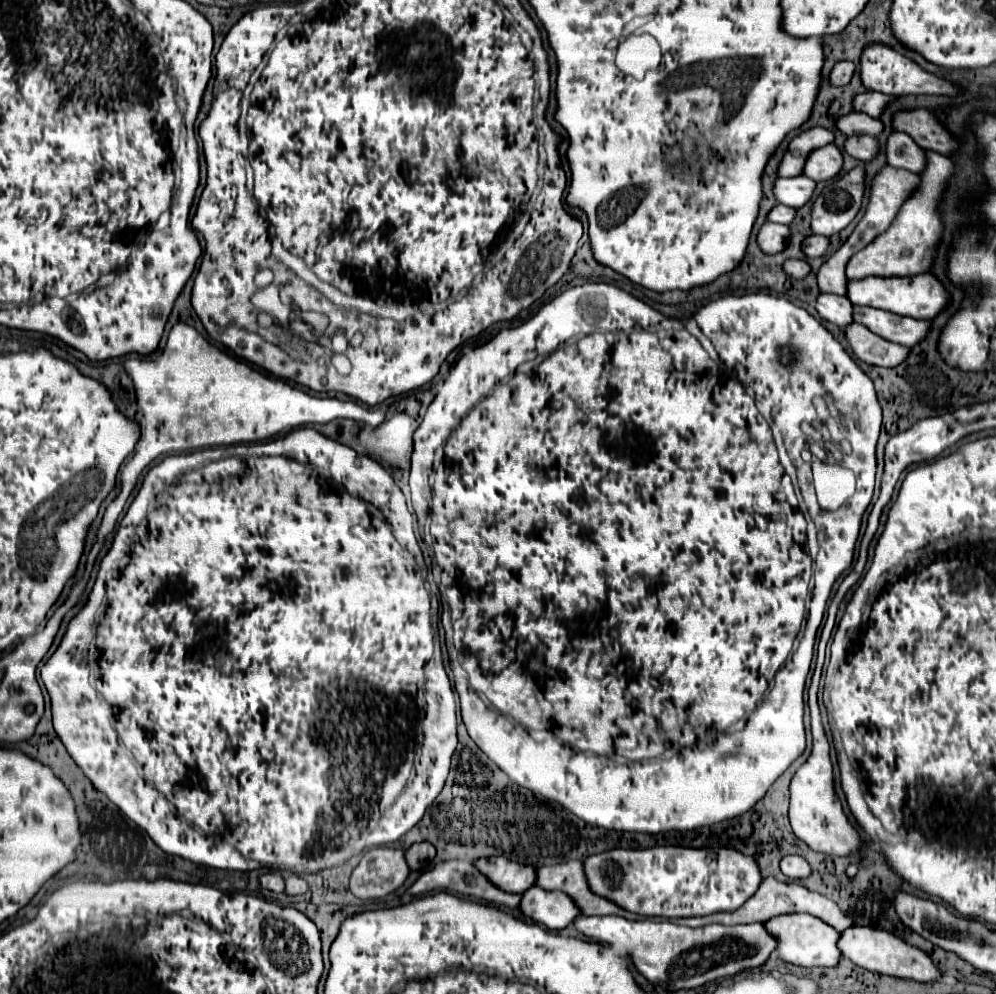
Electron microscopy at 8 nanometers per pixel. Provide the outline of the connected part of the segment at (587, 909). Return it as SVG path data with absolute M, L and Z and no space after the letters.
M568 861L536 869L536 885L546 891L564 891L578 905L582 915L620 915L626 919L634 917L630 911L610 903L608 899L596 897L588 889L582 861Z

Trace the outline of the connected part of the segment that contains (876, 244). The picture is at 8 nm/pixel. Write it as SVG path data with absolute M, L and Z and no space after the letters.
M926 151L926 159L928 159L928 163L926 163L926 169L920 173L918 187L904 201L904 205L900 207L892 225L882 235L878 235L870 245L866 245L858 253L854 253L850 257L850 261L846 263L848 279L864 279L870 275L880 275L880 277L918 275L918 273L928 271L928 267L932 263L932 253L942 235L942 225L940 225L936 207L938 207L942 187L952 173L952 163L948 157L944 157L936 151Z

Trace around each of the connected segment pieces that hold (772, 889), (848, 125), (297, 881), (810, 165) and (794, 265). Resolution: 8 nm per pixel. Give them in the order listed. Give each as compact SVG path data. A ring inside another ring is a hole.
M766 877L758 891L754 893L754 897L750 897L750 901L746 901L740 909L736 911L722 911L722 913L712 913L708 917L690 917L690 919L674 919L674 923L678 925L686 925L686 927L704 927L704 925L712 925L712 923L722 923L722 925L738 925L738 923L762 923L762 921L768 921L770 917L778 915L778 913L810 913L822 921L826 921L828 925L832 925L836 931L840 929L846 929L852 925L852 919L848 915L844 915L838 905L830 899L826 899L824 895L820 893L814 893L814 891L808 891L806 887L798 885L798 883L782 883L782 881L776 881L774 877Z
M848 113L834 119L834 127L842 135L878 135L882 131L880 119L874 119L866 113Z
M288 875L286 877L286 895L300 895L306 889L308 889L308 885L302 877L298 877L298 875Z
M824 145L820 149L814 149L806 163L802 175L814 181L826 181L832 179L842 167L842 153L836 145Z
M786 259L782 267L784 267L784 273L794 279L804 279L810 273L810 265L800 259Z

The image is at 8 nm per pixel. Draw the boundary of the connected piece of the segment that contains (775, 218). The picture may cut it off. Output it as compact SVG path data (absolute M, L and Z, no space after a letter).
M774 205L774 207L772 207L772 211L768 213L768 221L788 225L788 223L794 219L794 215L796 215L796 209L786 207L786 205Z

